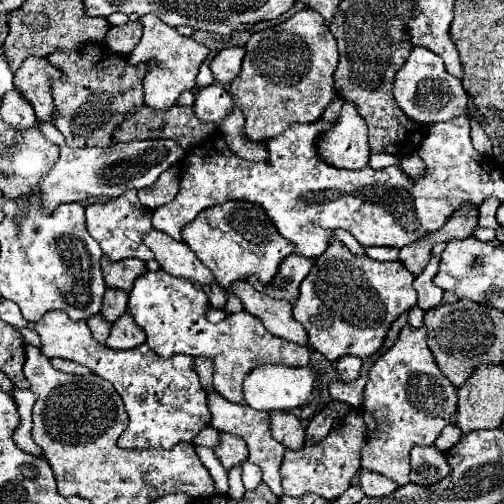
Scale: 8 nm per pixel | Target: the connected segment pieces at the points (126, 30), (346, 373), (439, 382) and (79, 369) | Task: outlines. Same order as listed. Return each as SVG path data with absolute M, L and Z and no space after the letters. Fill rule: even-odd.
M128 21L123 26L112 27L106 34L105 43L112 51L128 55L138 45L140 35L142 35L140 23Z
M344 357L336 361L338 365L338 373L342 381L354 381L360 375L360 367L362 367L362 359L358 357Z
M410 325L402 327L394 345L376 359L368 371L368 383L364 387L364 405L360 415L366 421L366 445L362 449L362 467L376 471L396 485L408 485L410 479L410 449L414 445L432 445L440 431L450 423L450 415L456 411L456 389L438 371L436 361L426 345L426 327L414 329Z
M50 359L50 363L56 367L56 369L60 369L60 371L64 371L64 373L68 373L70 375L86 375L86 373L90 373L90 369L88 367L84 367L84 365L78 365L78 363L74 363L74 361L64 361L64 359Z

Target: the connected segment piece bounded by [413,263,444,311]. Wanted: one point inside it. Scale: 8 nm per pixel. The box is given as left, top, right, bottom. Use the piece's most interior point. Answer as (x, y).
(429, 296)

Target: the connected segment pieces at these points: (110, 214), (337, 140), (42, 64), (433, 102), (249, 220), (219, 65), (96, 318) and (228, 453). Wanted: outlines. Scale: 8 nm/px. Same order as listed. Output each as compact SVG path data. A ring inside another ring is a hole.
M128 189L124 195L120 195L116 199L90 203L86 207L86 227L88 227L88 233L92 235L92 239L96 239L98 245L102 247L104 255L112 261L120 261L120 259L128 259L128 257L136 257L142 261L154 259L152 251L142 241L144 235L148 231L152 231L152 211L138 201L136 189Z
M346 101L342 105L342 115L334 129L318 139L318 153L328 165L342 169L362 169L368 165L368 129L354 103Z
M28 57L14 73L16 89L32 103L36 117L42 121L50 121L54 111L52 95L50 95L50 81L58 79L60 73L50 67L44 57Z
M422 47L412 49L406 63L396 73L394 99L396 99L396 105L412 121L422 123L422 125L430 125L430 123L438 123L438 121L450 121L450 119L460 117L460 115L468 117L470 125L472 125L472 133L476 135L474 149L484 157L492 157L492 143L490 143L488 135L484 135L484 129L480 127L480 123L468 111L468 95L466 95L460 79L448 75L448 71L444 69L442 59L438 55L434 55L432 51L422 49Z
M226 201L224 205L200 211L200 215L196 215L196 219L184 227L182 239L214 273L222 287L230 287L234 281L246 281L252 275L256 275L258 281L268 287L276 277L280 263L296 249L278 233L270 217L264 215L264 209L252 201Z
M232 47L232 49L222 49L210 63L210 69L216 77L218 83L228 85L238 73L240 73L240 65L242 65L242 57L244 57L244 49L242 47Z
M96 313L96 315L88 317L88 321L86 321L86 323L88 323L88 327L90 327L90 331L92 331L94 339L96 339L98 343L102 343L102 345L104 345L106 337L108 337L108 331L110 331L110 323L108 323L108 321L104 321L100 313Z
M220 433L220 443L214 447L214 453L228 471L232 465L244 463L248 457L244 439L240 439L238 435L230 435L230 433Z

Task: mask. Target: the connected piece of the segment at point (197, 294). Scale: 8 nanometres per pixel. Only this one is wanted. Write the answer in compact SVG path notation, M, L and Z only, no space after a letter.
M146 271L136 279L128 311L132 313L134 321L144 329L146 343L152 351L172 357L176 353L192 355L192 357L210 357L214 359L214 389L224 395L232 403L246 405L242 397L242 381L244 377L258 365L276 363L276 365L290 365L300 367L308 365L310 361L310 347L286 341L282 337L274 337L268 333L258 317L252 317L246 311L228 315L222 323L212 325L204 319L208 309L208 299L202 289L196 289L188 279L172 277L166 271Z

